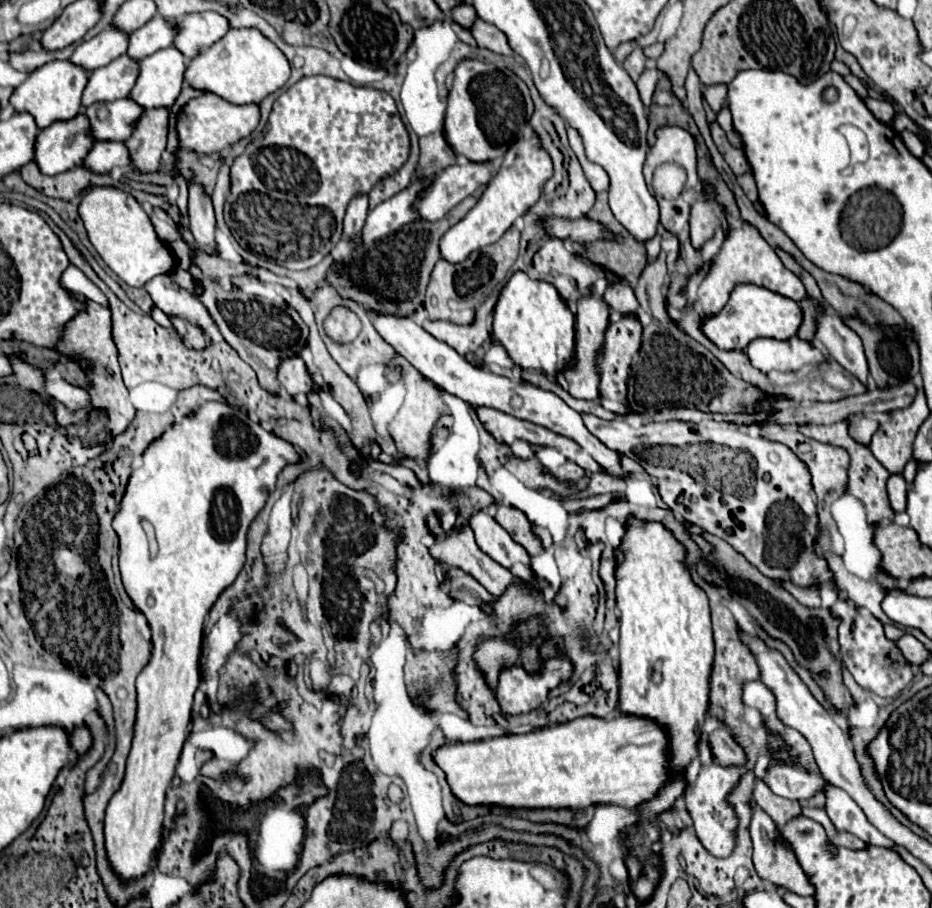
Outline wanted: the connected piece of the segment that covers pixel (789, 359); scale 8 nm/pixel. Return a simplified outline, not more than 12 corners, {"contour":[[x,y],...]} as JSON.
{"contour":[[757,338],[749,362],[761,372],[799,370],[823,362],[813,344]]}

